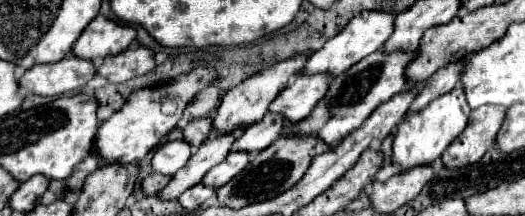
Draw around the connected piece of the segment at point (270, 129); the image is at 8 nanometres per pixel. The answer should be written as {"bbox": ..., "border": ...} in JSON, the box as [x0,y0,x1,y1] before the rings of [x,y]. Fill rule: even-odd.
{"bbox":[230,113,282,153],"border":[[[266,113],[262,117],[262,121],[254,123],[254,127],[248,127],[244,131],[244,135],[240,139],[234,141],[230,151],[246,151],[246,153],[254,153],[254,151],[262,151],[266,149],[278,135],[282,133],[282,115],[274,115],[274,113]]]}

